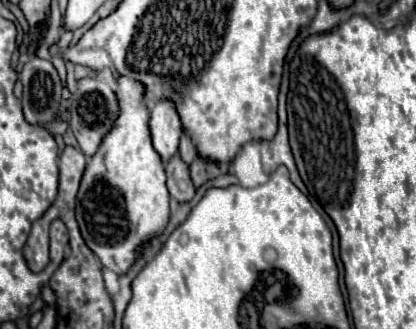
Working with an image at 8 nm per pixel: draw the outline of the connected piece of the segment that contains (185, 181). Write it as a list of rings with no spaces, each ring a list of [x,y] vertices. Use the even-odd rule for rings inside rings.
[[[178,154],[166,164],[166,186],[174,202],[190,202],[194,198],[194,186],[190,182],[188,166],[178,158]]]

